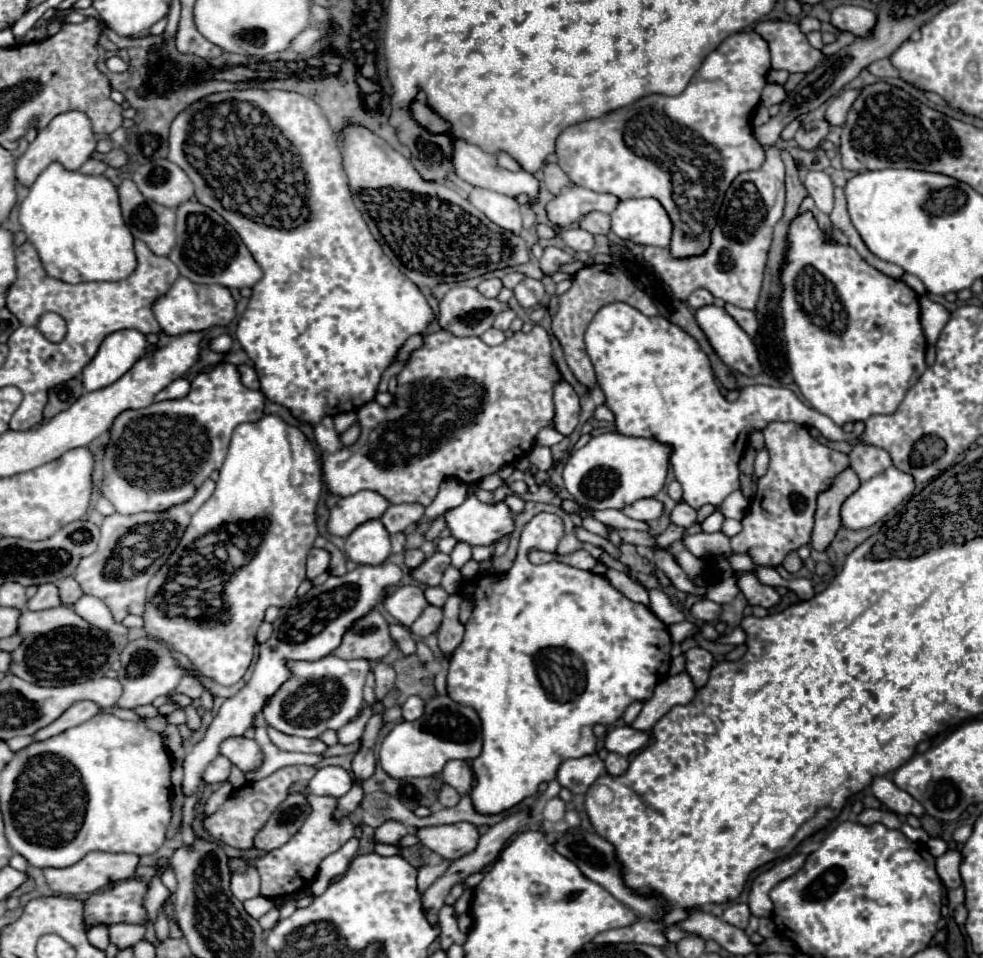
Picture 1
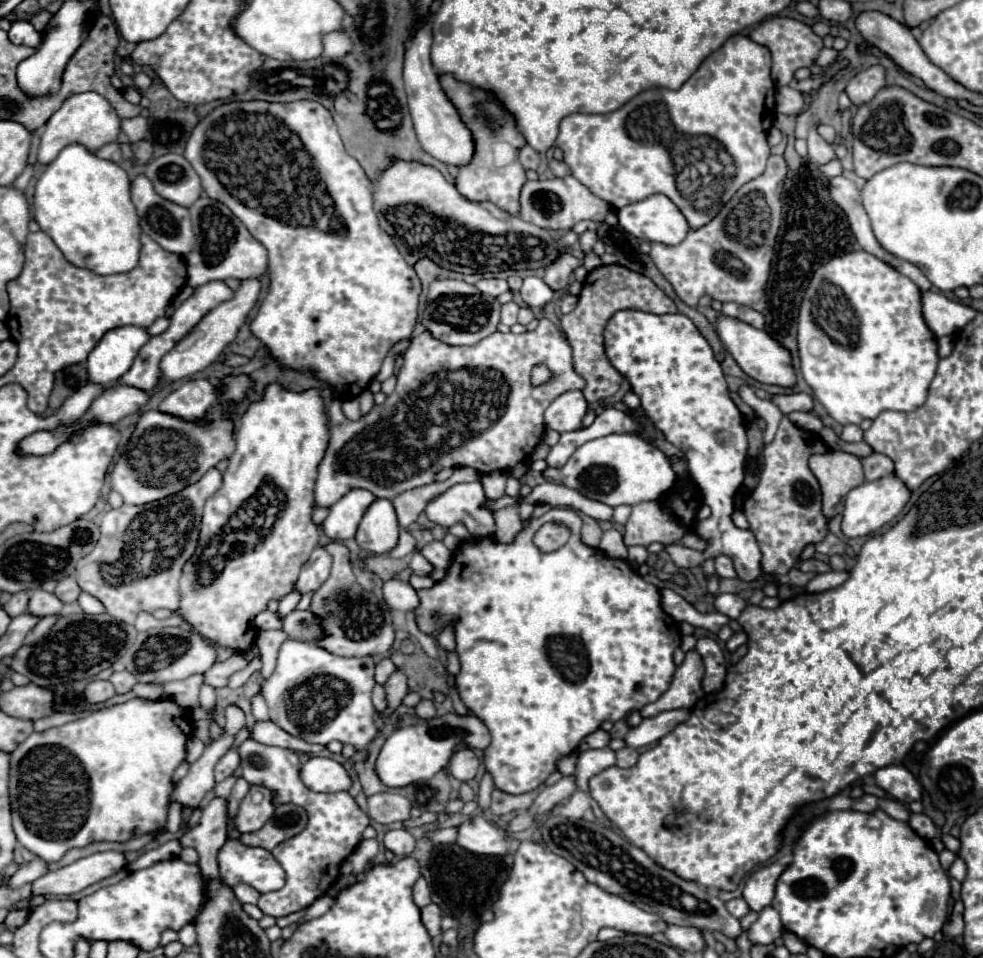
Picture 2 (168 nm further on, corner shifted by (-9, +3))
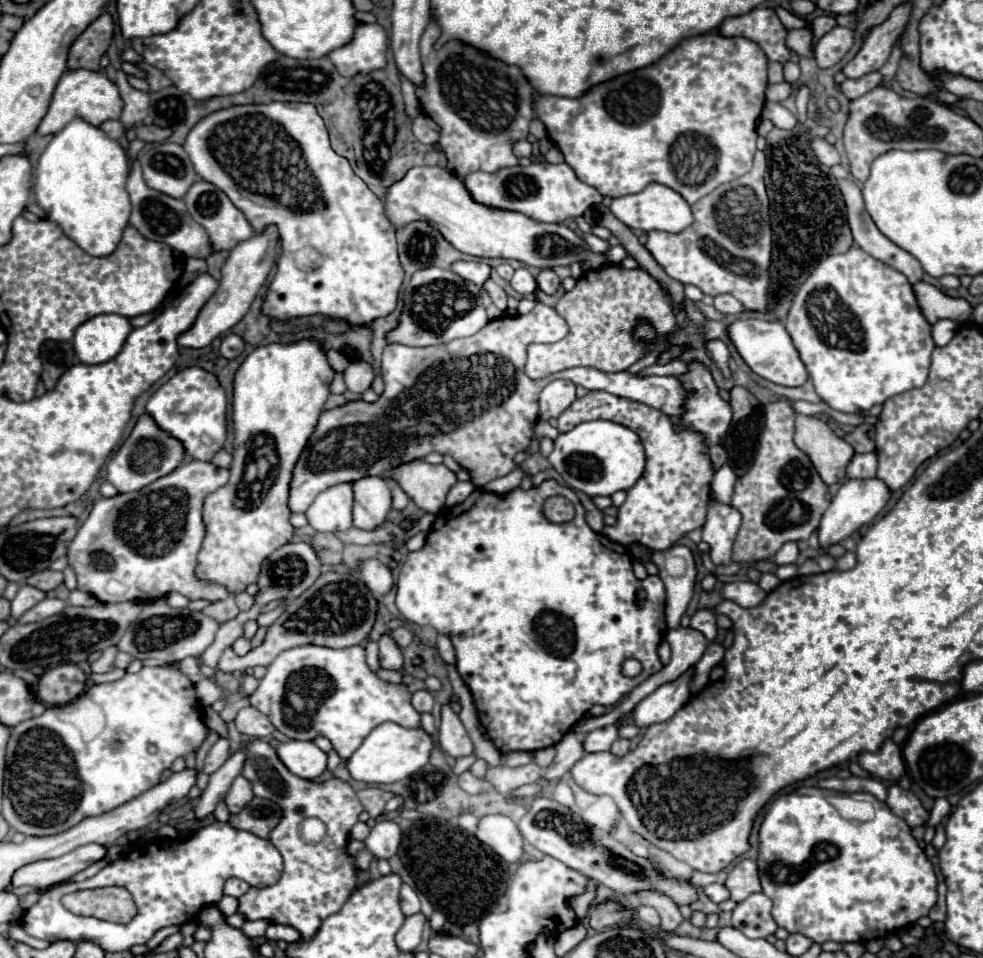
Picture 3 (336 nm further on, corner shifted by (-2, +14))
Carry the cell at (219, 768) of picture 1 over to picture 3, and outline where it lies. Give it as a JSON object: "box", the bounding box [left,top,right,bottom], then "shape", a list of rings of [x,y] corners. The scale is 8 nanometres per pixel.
{"box":[204,737,230,775],"shape":[[[220,737],[220,739],[214,743],[214,747],[210,749],[208,757],[206,757],[204,773],[208,773],[208,775],[210,775],[210,773],[212,773],[212,771],[216,771],[216,769],[220,767],[220,763],[224,763],[228,757],[230,757],[230,743],[228,743],[228,739]]]}

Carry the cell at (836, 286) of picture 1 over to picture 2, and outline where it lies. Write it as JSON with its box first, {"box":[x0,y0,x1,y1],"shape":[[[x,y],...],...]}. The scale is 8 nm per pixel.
{"box":[797,250,939,424],"shape":[[[853,250],[843,256],[833,256],[827,264],[821,264],[815,272],[813,278],[807,286],[807,292],[803,296],[803,304],[799,310],[799,320],[797,320],[797,345],[800,360],[800,372],[805,378],[805,382],[811,386],[815,398],[825,406],[825,410],[839,422],[839,424],[861,424],[865,418],[875,418],[883,410],[899,410],[899,412],[913,412],[927,400],[927,388],[929,382],[935,376],[935,368],[939,364],[937,356],[937,340],[933,332],[927,328],[923,314],[921,314],[921,290],[901,272],[891,268],[887,262],[871,256],[869,252],[863,250]]]}

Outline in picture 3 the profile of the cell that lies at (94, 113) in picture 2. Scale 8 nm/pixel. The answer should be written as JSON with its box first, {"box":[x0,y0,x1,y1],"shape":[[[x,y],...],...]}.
{"box":[38,69,122,135],"shape":[[[68,69],[54,91],[52,103],[48,107],[46,117],[40,121],[38,125],[38,133],[40,135],[52,135],[58,133],[64,125],[68,125],[74,117],[82,117],[84,121],[92,123],[92,125],[102,125],[106,119],[118,119],[122,113],[122,99],[120,99],[120,91],[118,87],[108,79],[106,71],[88,71],[88,69]]]}

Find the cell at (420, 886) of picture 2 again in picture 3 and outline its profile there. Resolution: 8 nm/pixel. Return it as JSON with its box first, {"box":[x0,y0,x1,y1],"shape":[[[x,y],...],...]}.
{"box":[400,885,420,917],"shape":[[[402,885],[402,889],[400,889],[400,907],[402,907],[402,913],[406,917],[420,911],[420,899],[418,899],[416,891],[408,885]]]}

